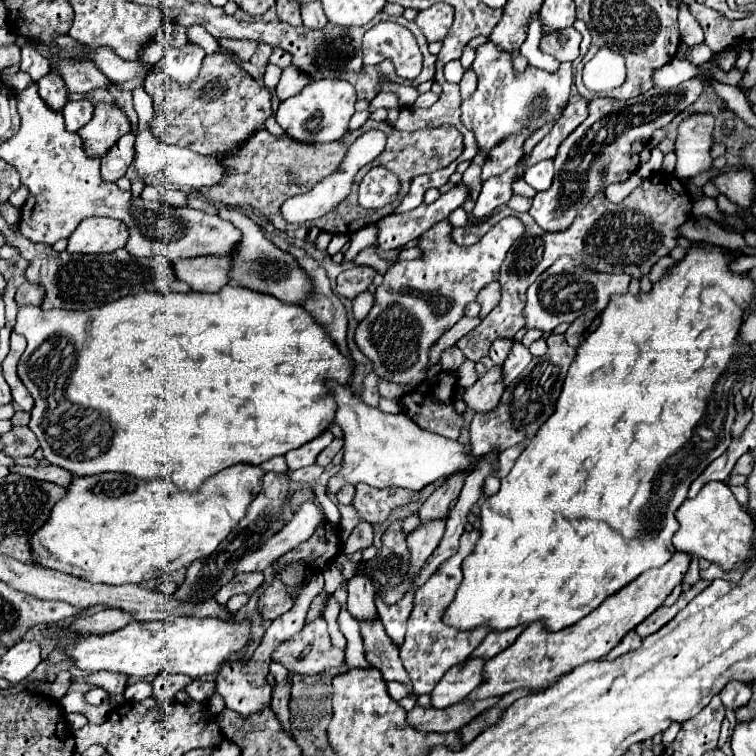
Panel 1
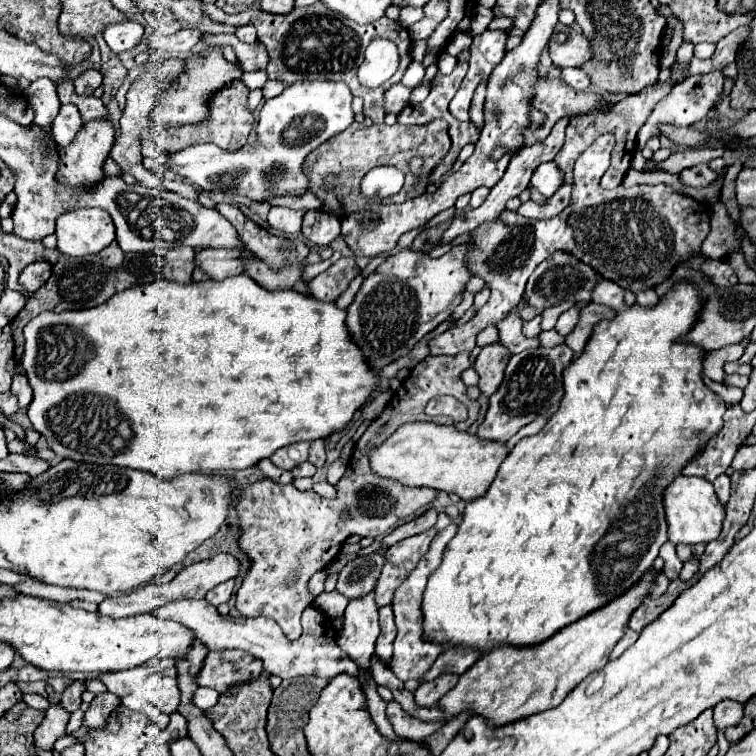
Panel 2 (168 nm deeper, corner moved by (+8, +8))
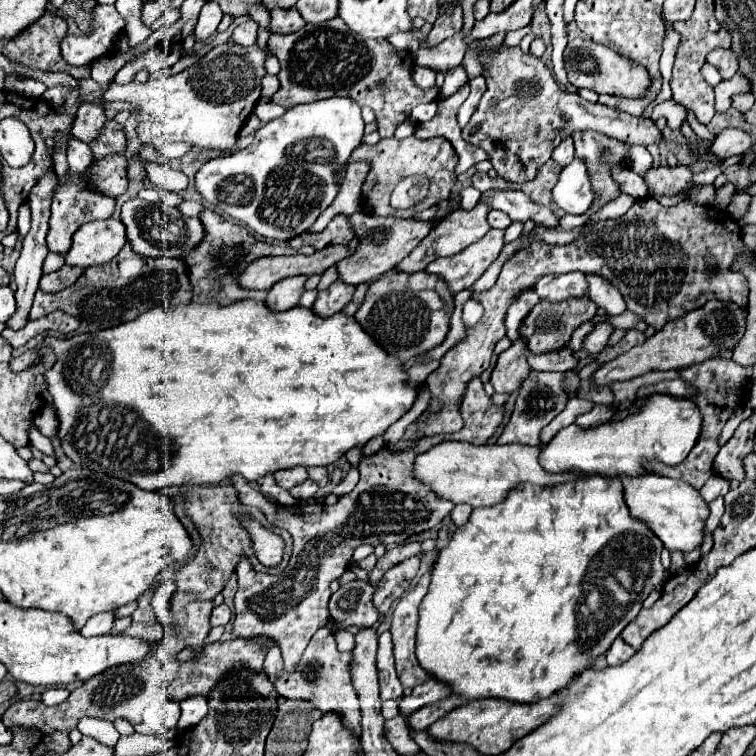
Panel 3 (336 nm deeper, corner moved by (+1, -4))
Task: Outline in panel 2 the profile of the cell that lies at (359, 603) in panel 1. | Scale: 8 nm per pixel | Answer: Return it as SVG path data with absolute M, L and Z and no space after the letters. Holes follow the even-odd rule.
M375 589L364 598L350 600L344 614L344 630L338 636L340 648L368 676L370 676L370 660L374 656L374 642L380 636L378 606L374 592Z

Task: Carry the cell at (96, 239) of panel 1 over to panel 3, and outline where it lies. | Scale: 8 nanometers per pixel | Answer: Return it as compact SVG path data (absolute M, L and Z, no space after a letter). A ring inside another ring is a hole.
M117 218L87 222L73 234L73 244L65 254L69 266L99 266L111 262L113 256L125 246L125 226Z

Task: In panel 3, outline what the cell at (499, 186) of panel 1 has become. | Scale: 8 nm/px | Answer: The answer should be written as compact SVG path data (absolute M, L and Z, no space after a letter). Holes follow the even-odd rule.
M491 210L489 216L487 216L487 222L489 222L489 226L493 226L493 228L507 228L507 226L511 224L511 218L509 218L505 212Z

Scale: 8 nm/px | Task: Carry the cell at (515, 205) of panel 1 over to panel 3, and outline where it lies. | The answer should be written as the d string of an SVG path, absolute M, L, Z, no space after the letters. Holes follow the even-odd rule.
M513 221L512 224L505 230L505 244L508 244L518 239L523 233L524 223Z

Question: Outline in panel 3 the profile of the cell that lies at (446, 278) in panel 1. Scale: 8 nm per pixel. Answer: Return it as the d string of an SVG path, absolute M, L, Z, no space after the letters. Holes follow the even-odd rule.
M425 270L413 274L389 272L371 282L365 302L355 314L355 320L379 342L379 346L389 356L399 358L407 368L411 366L411 358L439 346L445 340L449 332L449 320L455 310L453 298L455 296L441 276L427 274Z

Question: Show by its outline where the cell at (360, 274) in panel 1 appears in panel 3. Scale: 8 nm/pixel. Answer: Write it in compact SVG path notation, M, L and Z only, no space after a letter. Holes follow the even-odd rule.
M335 280L327 290L321 290L317 294L317 300L313 304L315 314L333 316L333 314L341 312L351 302L353 292L355 292L353 284L345 284L341 280Z

